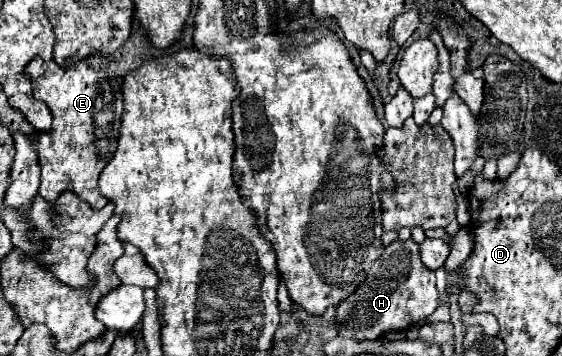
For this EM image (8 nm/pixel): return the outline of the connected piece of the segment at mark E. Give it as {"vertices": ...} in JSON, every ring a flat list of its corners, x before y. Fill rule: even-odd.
{"vertices":[[96,55,70,69,58,67,54,61,42,61,34,57,26,73,32,77,34,97,44,101,52,111,52,131,40,137,38,147,38,161,42,167,42,181,40,181,40,195,54,203,60,193,72,191,80,199,88,201,92,209,102,209,108,199,98,191,98,175,112,159,118,141,118,127,122,117,122,95,114,57],[50,143,48,147,42,147]]}

